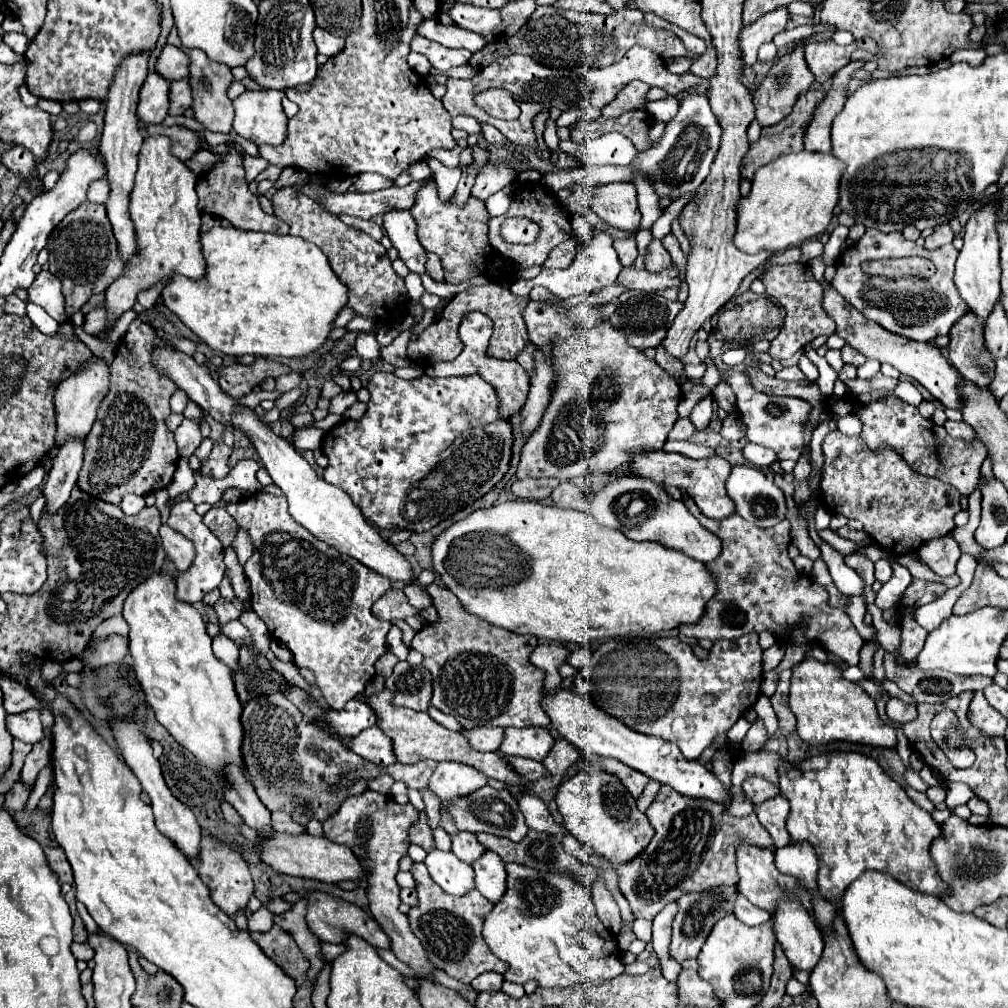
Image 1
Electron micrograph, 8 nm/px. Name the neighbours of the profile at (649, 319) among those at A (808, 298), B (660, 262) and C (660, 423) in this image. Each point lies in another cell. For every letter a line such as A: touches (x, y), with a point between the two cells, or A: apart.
A: apart
B: apart
C: touches (624, 336)

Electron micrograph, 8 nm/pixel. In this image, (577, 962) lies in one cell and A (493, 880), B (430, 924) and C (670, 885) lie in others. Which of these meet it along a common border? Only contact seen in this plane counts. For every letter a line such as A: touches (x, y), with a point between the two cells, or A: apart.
A: touches (506, 883)
B: touches (487, 944)
C: apart

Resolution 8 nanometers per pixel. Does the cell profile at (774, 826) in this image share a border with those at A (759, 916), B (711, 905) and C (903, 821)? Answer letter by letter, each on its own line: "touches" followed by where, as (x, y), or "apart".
A: apart
B: apart
C: touches (788, 816)

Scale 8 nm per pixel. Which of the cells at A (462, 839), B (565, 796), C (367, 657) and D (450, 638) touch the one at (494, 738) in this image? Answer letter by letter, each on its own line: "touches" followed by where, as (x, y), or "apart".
A: apart
B: apart
C: apart
D: touches (486, 725)

